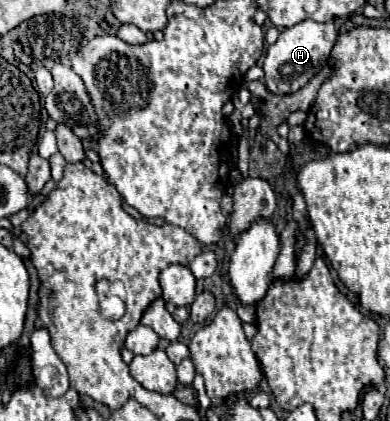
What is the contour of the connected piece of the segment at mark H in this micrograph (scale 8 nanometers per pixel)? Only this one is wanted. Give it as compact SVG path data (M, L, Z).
M305 19L293 27L283 29L279 39L269 47L265 61L263 61L265 87L277 95L287 95L287 93L299 91L313 75L319 73L323 63L329 59L335 41L337 41L337 29L335 29L333 21L317 23L317 21Z

